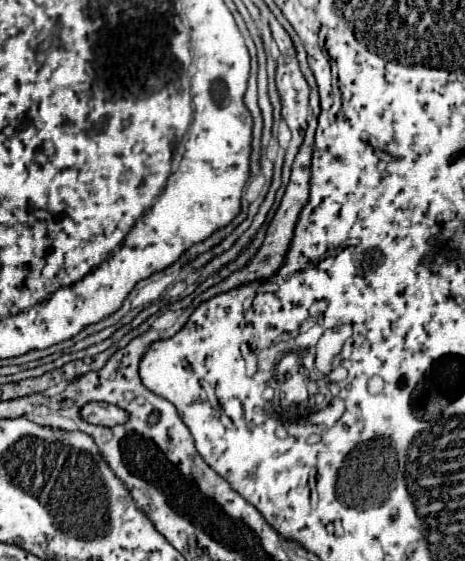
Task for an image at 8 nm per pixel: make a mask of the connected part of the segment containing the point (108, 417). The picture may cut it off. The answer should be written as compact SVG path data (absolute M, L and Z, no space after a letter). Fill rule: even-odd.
M87 403L81 407L79 411L81 419L93 425L105 425L105 427L113 427L117 423L125 423L127 421L127 413L115 405L107 405L107 403Z

